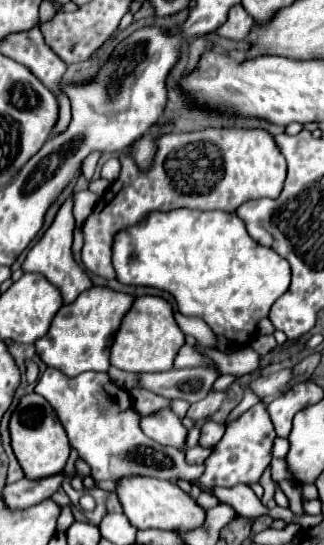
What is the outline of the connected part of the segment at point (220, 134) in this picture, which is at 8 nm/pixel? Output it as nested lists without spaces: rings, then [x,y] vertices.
[[[206,127],[194,133],[164,133],[158,137],[154,167],[138,173],[128,153],[120,155],[120,177],[98,199],[84,223],[84,267],[104,279],[114,279],[112,245],[118,231],[144,221],[152,211],[174,209],[220,209],[236,211],[238,205],[254,197],[278,197],[286,179],[286,161],[270,131],[244,127]]]

